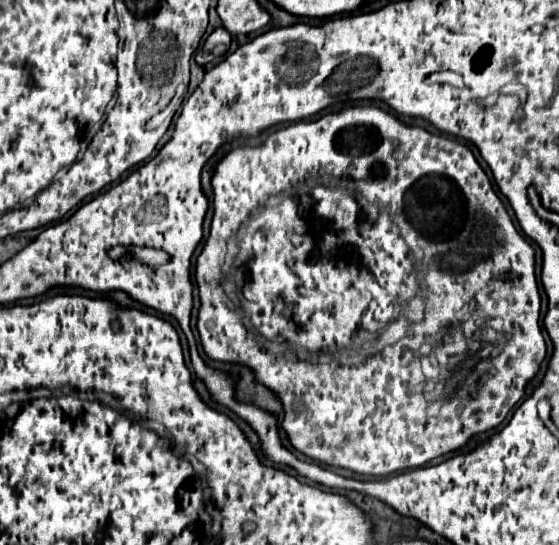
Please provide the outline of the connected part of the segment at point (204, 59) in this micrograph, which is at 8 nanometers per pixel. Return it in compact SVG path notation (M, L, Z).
M217 27L205 41L205 45L199 49L199 53L195 55L195 61L199 65L207 65L207 63L213 63L217 59L221 59L227 49L229 49L229 43L231 43L231 35L225 27Z

